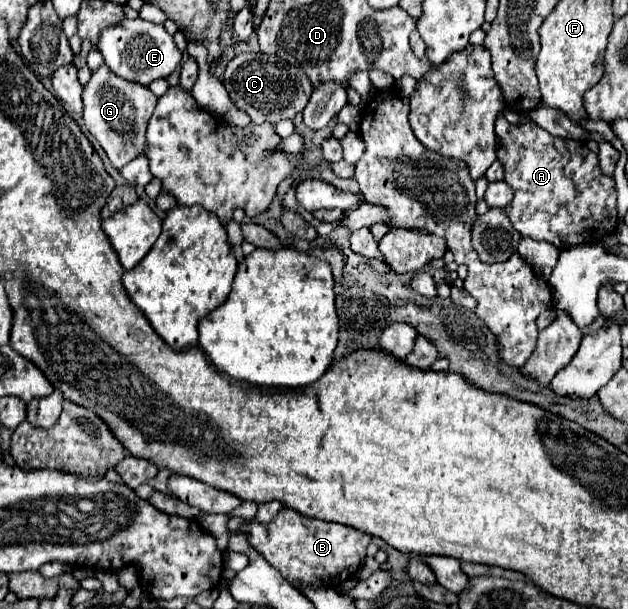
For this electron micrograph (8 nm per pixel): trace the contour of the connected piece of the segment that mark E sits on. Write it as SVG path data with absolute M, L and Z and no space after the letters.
M124 19L120 25L104 31L98 41L100 53L106 59L106 65L122 79L132 83L150 85L154 79L166 79L182 61L182 51L176 47L172 35L164 25L156 25L144 19Z

